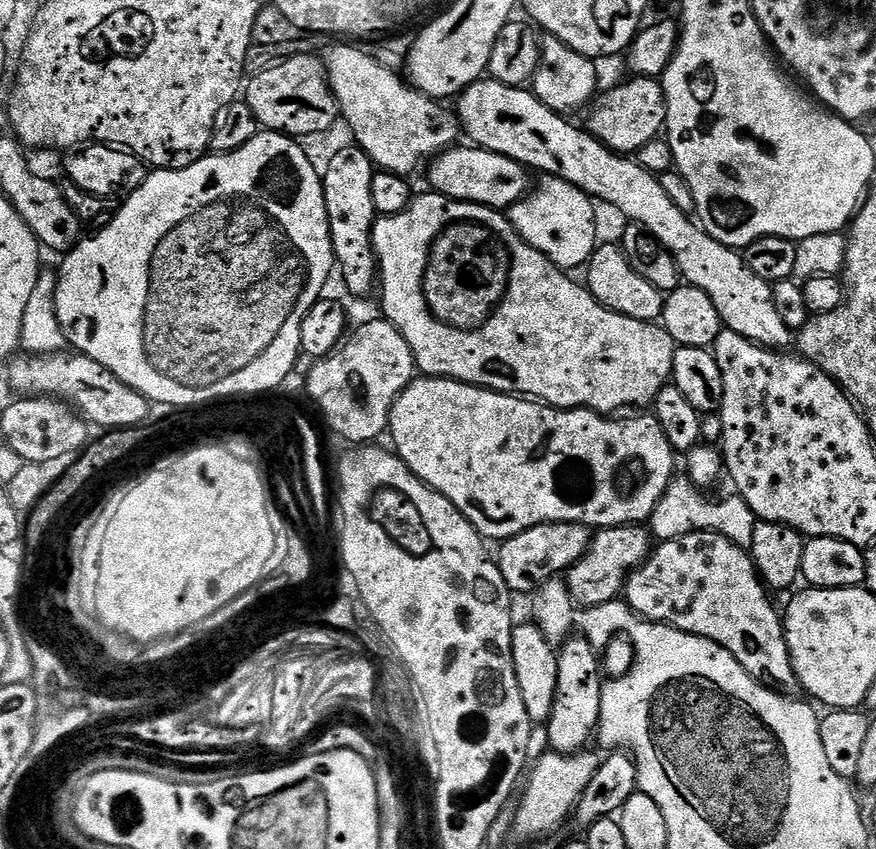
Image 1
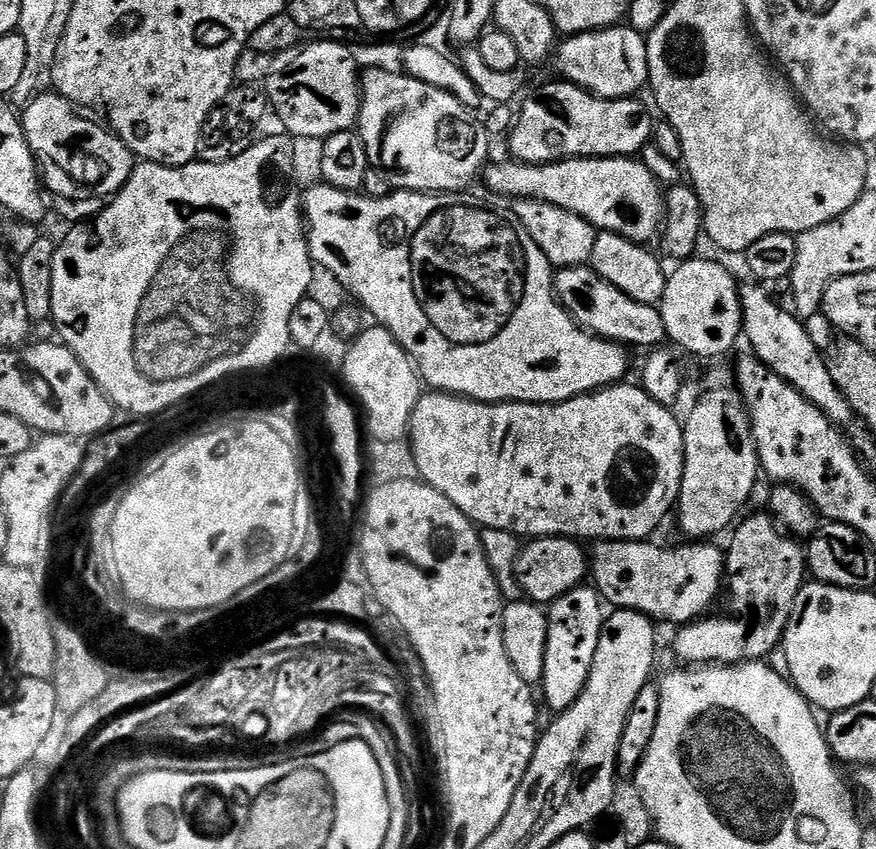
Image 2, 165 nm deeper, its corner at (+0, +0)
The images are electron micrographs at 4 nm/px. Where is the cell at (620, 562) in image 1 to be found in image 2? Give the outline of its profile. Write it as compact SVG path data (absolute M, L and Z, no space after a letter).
M566 536L532 538L521 547L514 565L520 591L533 604L550 606L562 594L581 587L590 576L590 556L585 545Z

